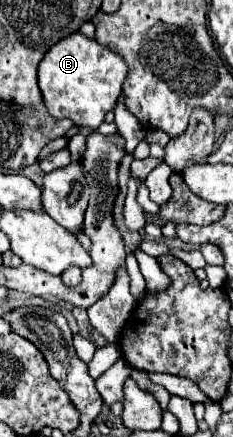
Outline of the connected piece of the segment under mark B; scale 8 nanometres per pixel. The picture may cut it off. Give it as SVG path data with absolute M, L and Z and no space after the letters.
M73 33L61 43L55 43L45 53L45 59L41 59L37 69L39 89L49 115L53 119L71 119L73 125L87 125L93 129L103 123L107 111L115 109L125 77L125 61L117 53L101 47L97 41L87 39L81 33Z

